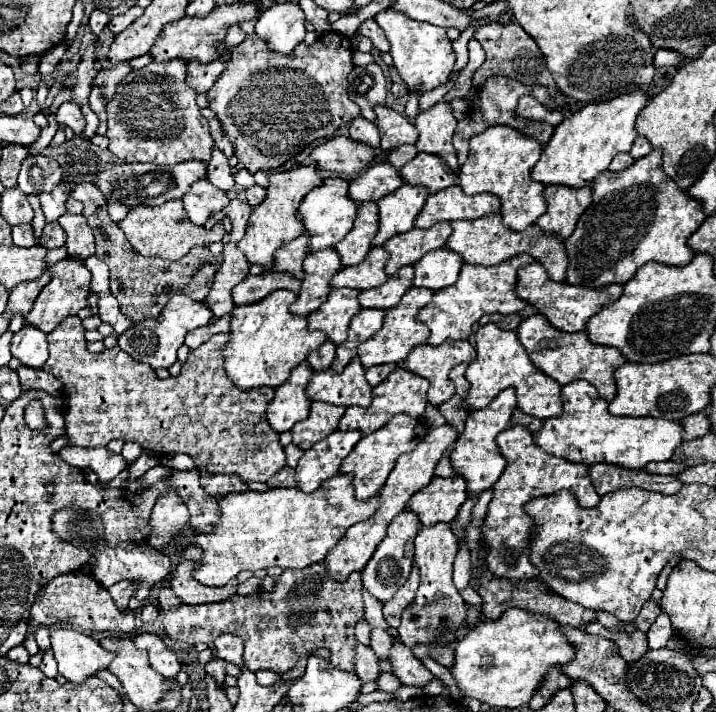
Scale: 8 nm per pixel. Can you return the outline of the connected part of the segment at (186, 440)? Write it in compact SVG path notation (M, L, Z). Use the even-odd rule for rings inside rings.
M68 316L56 330L48 334L50 356L44 372L56 376L64 384L64 438L70 446L96 448L106 446L110 440L138 442L144 450L152 454L176 454L184 452L194 458L198 470L206 470L208 474L240 474L244 480L266 482L274 476L282 466L286 466L286 454L280 444L278 432L274 432L266 420L266 406L274 396L270 386L262 390L238 390L226 378L222 350L226 342L230 342L230 334L216 334L200 348L190 350L188 362L182 366L182 374L176 378L160 380L152 366L130 358L118 346L104 350L100 354L88 352L88 342L84 338L86 330L80 324L78 316Z

